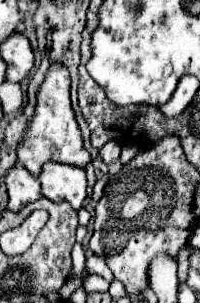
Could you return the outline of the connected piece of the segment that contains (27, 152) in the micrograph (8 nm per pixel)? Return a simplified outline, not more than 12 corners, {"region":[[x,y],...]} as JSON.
{"region":[[53,65],[19,161],[35,177],[49,161],[85,169],[91,155],[69,101],[69,73]]}

